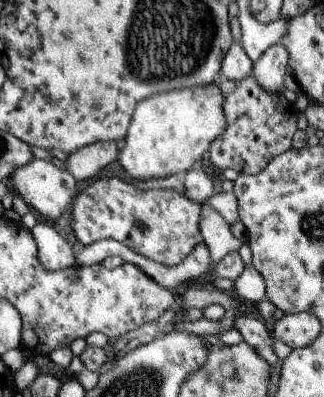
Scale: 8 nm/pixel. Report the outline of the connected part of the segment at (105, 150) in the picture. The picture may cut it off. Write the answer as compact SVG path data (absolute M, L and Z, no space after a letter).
M112 141L97 142L71 154L67 154L64 166L75 177L75 181L93 179L99 171L118 159L120 143Z

